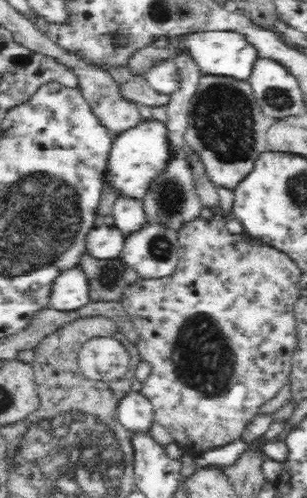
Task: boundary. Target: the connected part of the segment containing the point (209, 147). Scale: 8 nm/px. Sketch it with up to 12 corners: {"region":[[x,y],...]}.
{"region":[[202,76],[185,142],[234,191],[275,118],[247,80]]}

